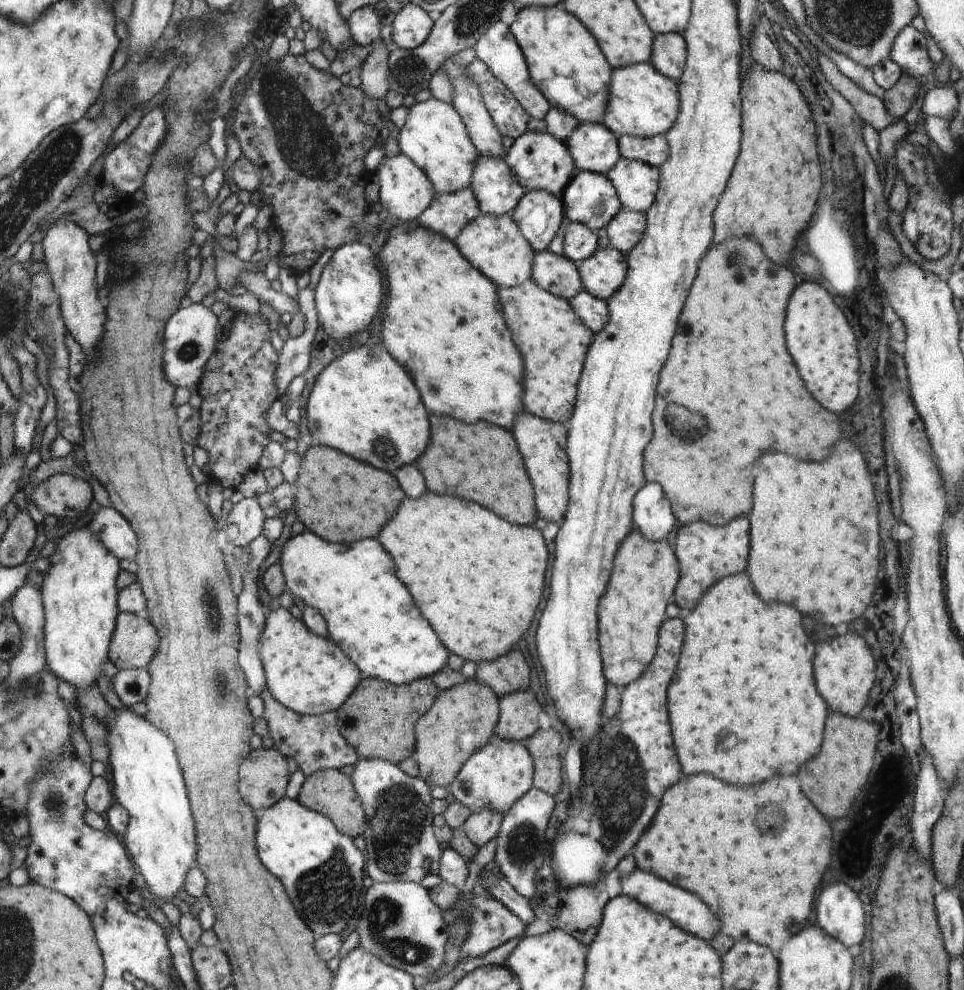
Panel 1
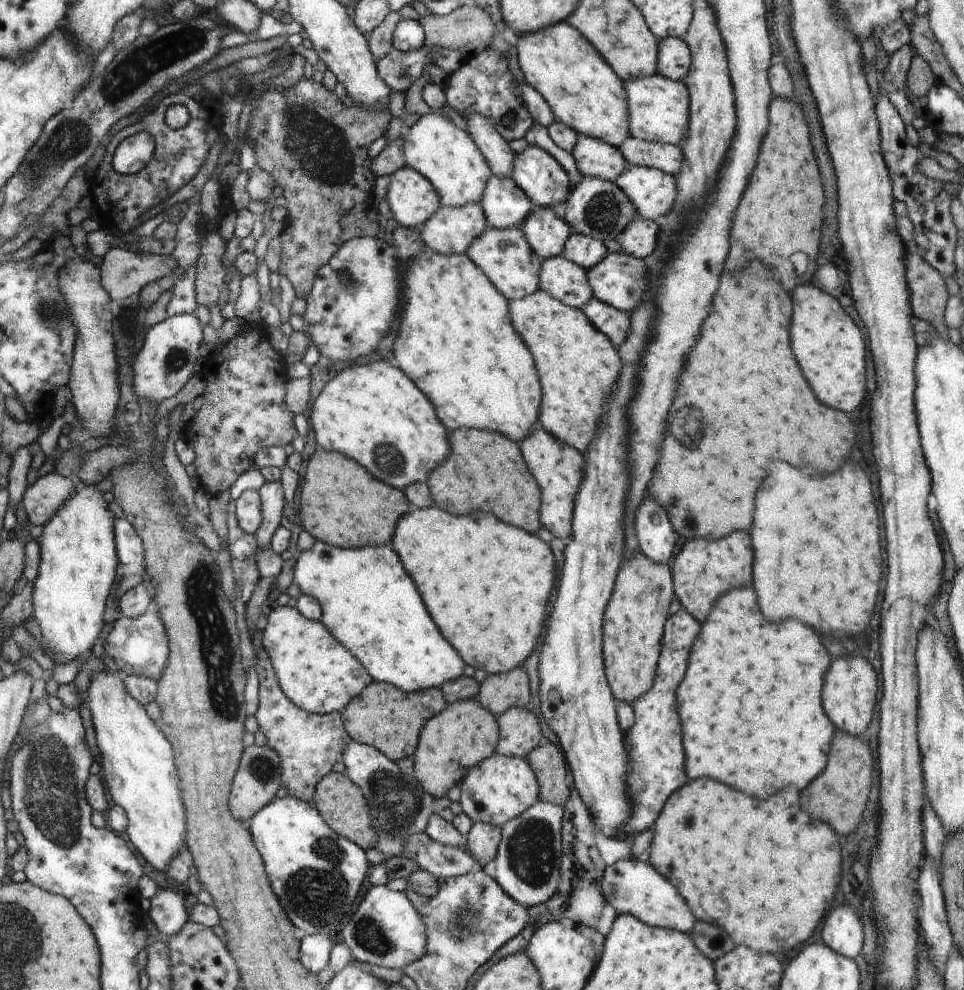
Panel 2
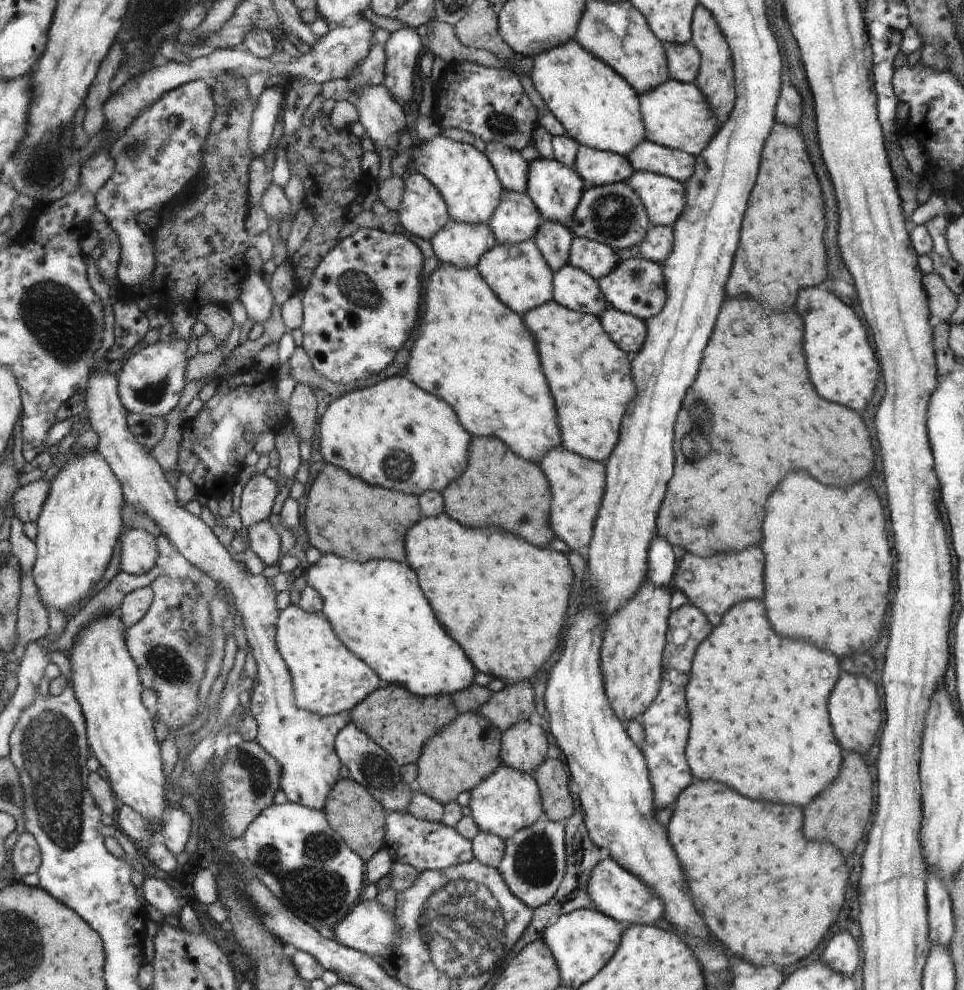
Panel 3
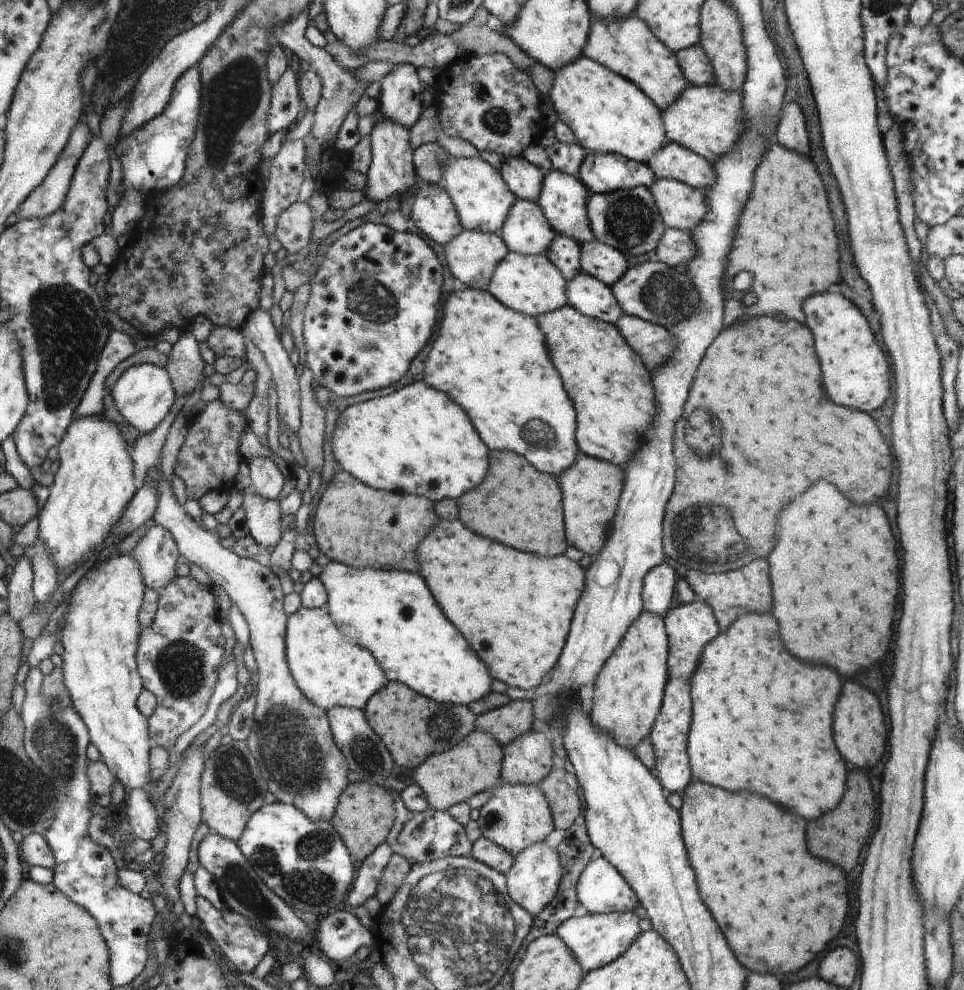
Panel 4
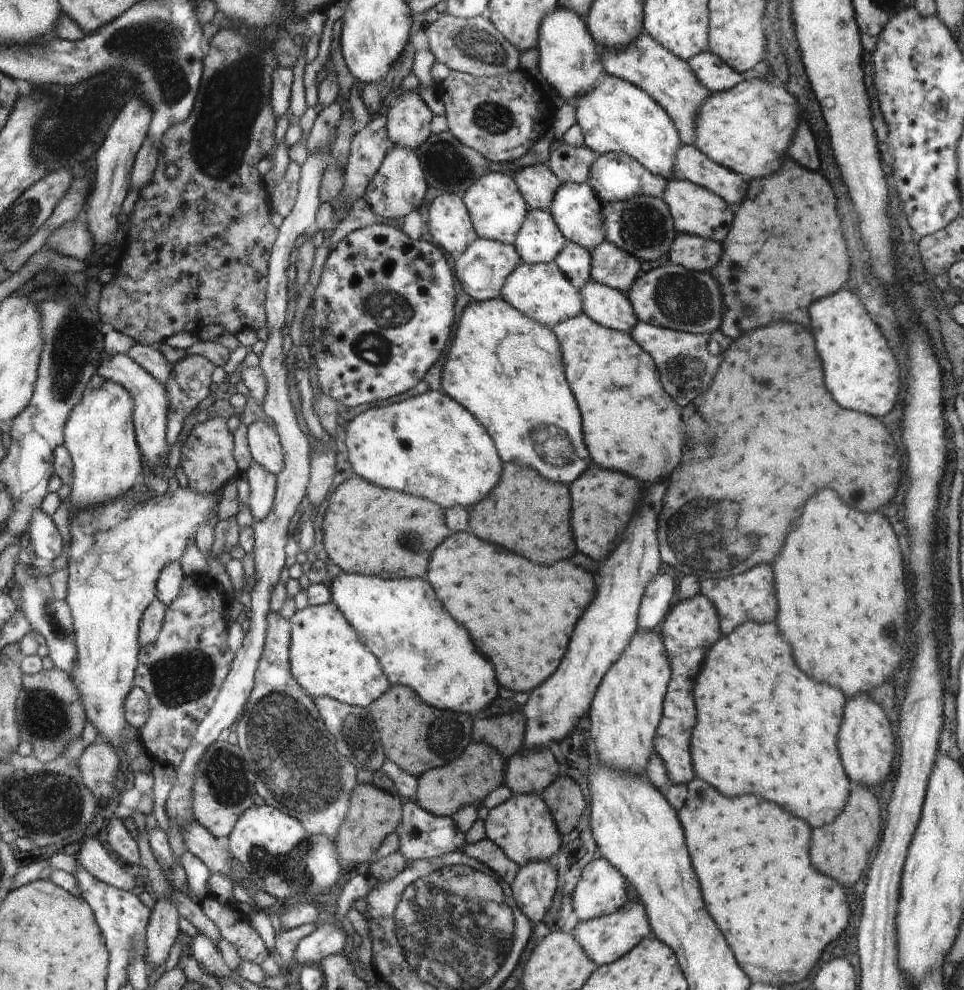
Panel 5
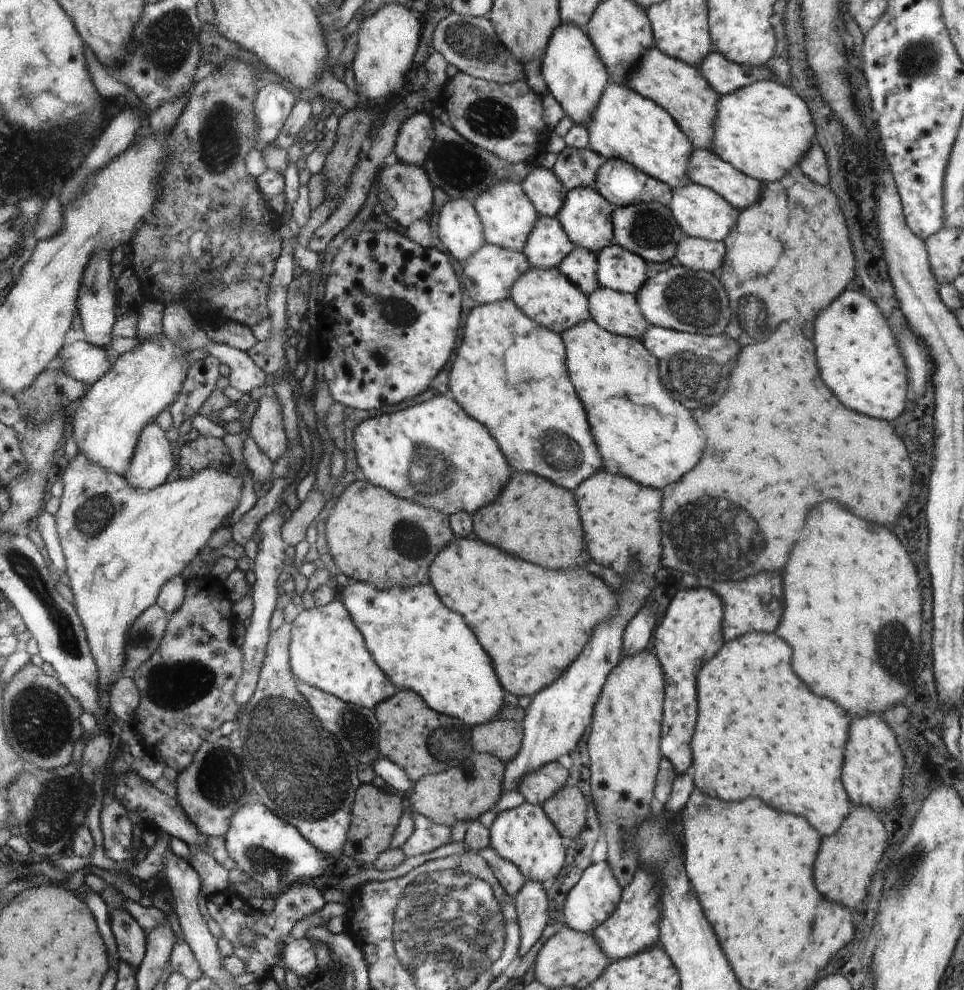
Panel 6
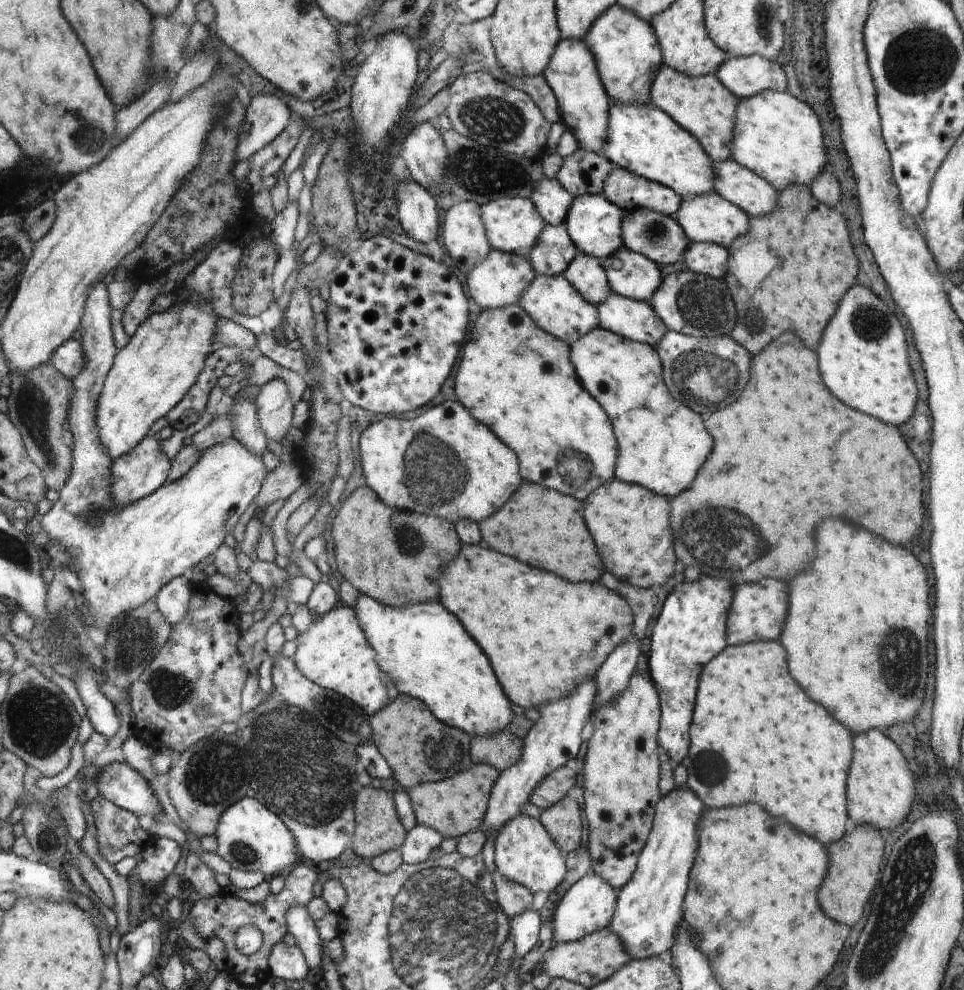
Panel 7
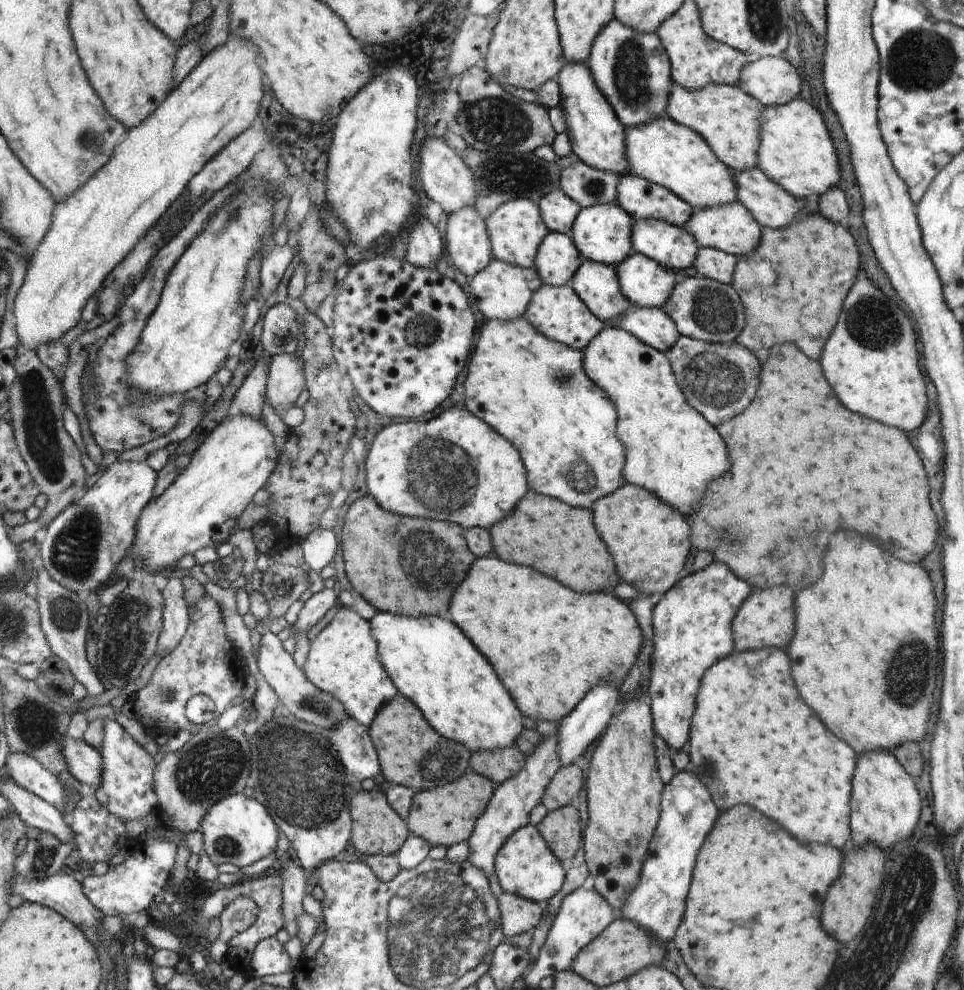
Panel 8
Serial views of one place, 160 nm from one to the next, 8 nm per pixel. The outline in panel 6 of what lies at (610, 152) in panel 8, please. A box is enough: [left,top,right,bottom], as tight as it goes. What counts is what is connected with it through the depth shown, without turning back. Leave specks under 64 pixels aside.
[542,24,610,149]

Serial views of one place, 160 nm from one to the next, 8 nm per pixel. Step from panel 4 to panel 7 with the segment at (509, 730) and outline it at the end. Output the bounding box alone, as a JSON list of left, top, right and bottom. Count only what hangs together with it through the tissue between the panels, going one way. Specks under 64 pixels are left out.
[471,731,523,773]

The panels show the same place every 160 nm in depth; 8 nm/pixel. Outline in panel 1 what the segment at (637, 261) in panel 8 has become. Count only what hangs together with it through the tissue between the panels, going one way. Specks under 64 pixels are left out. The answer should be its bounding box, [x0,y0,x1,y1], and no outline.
[564,222,598,264]

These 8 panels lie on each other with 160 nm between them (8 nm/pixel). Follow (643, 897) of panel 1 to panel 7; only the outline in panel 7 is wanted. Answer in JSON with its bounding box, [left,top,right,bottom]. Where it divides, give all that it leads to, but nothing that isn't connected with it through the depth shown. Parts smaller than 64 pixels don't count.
[553,875,618,946]

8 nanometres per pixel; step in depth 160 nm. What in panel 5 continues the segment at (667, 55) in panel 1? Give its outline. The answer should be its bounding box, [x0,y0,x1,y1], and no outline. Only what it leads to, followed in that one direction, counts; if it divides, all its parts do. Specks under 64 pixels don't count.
[687,49,764,93]

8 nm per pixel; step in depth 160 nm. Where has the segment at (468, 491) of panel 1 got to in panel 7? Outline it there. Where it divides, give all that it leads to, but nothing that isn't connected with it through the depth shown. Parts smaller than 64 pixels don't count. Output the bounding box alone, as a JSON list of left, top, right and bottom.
[479,481,604,582]

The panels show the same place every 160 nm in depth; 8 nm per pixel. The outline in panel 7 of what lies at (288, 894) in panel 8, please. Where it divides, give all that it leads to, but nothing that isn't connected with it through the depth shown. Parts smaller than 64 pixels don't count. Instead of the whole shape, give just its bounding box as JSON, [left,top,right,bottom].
[285,905,322,968]

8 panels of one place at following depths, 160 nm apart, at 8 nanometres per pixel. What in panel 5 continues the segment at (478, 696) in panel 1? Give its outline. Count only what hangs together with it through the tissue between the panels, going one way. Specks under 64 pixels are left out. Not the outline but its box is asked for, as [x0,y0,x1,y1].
[415,739,504,817]

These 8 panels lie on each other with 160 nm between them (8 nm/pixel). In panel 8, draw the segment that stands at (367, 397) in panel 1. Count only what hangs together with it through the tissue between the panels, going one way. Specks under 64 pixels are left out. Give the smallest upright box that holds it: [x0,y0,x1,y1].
[365,406,530,531]

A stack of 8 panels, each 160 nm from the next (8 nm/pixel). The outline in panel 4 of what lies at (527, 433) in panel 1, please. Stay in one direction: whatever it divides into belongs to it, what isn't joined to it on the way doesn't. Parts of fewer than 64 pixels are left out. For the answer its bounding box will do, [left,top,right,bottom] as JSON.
[558,454,625,556]

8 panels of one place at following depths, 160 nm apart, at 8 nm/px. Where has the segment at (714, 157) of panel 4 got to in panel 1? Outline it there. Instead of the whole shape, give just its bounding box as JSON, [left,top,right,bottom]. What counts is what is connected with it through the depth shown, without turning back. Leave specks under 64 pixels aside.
[603,62,682,137]

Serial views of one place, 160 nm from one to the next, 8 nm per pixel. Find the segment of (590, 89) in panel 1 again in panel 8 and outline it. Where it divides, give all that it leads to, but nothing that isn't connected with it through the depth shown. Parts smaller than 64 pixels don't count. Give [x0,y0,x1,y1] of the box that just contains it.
[626,116,738,210]

